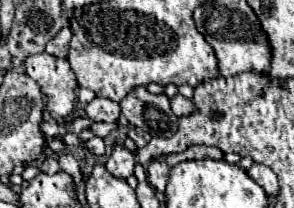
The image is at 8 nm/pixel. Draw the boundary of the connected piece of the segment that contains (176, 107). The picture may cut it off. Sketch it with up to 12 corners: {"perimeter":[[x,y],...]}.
{"perimeter":[[176,94],[172,102],[172,112],[176,116],[190,114],[194,110],[188,98]]}

